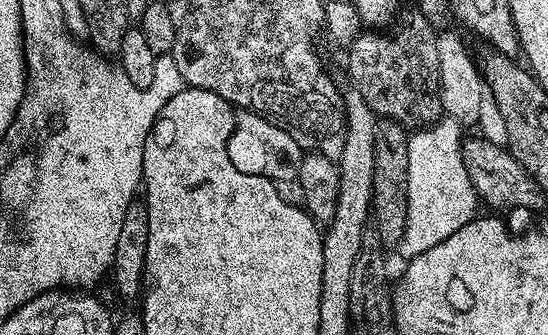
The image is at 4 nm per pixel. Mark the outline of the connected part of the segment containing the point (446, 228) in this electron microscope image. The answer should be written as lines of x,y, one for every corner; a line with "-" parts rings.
440,117
422,129
416,130
407,140
409,149
409,209
405,237
399,242
398,254
411,260
433,245
441,245
445,237
453,237
457,229
469,225
476,218
477,196
469,173
465,173
463,160
464,128
457,121

